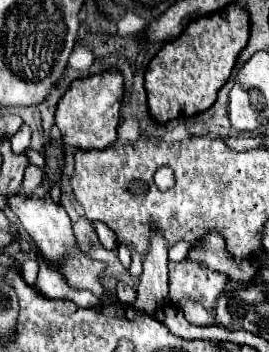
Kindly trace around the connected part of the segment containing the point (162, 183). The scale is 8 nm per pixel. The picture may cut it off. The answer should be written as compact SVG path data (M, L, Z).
M161 167L161 169L155 171L155 183L157 183L159 189L167 191L167 189L171 189L175 185L175 175L171 173L169 167Z

